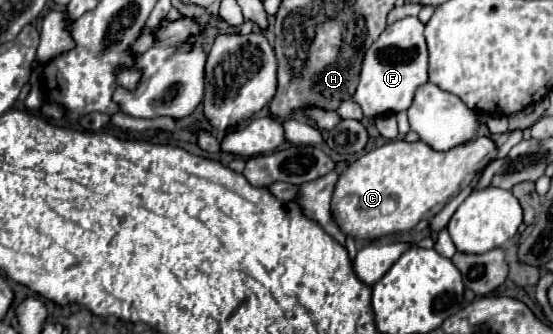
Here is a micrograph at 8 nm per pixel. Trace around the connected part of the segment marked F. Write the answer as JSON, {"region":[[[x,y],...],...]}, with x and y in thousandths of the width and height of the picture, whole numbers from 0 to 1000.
{"region":[[[732,51],[714,63],[660,159],[653,237],[638,302],[656,320],[664,350],[732,332],[747,302],[750,266],[772,249],[772,135],[765,87],[769,75],[758,63],[758,51]]]}

